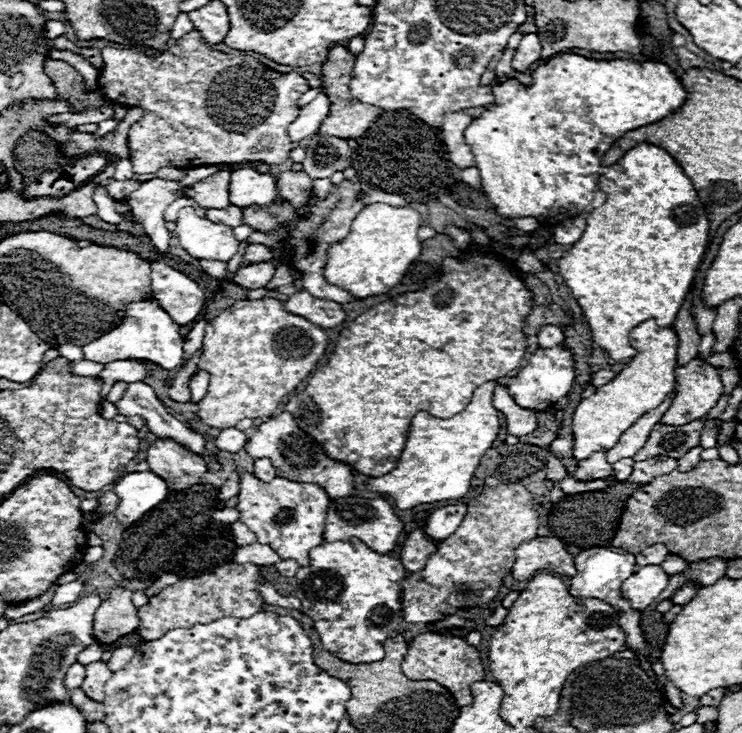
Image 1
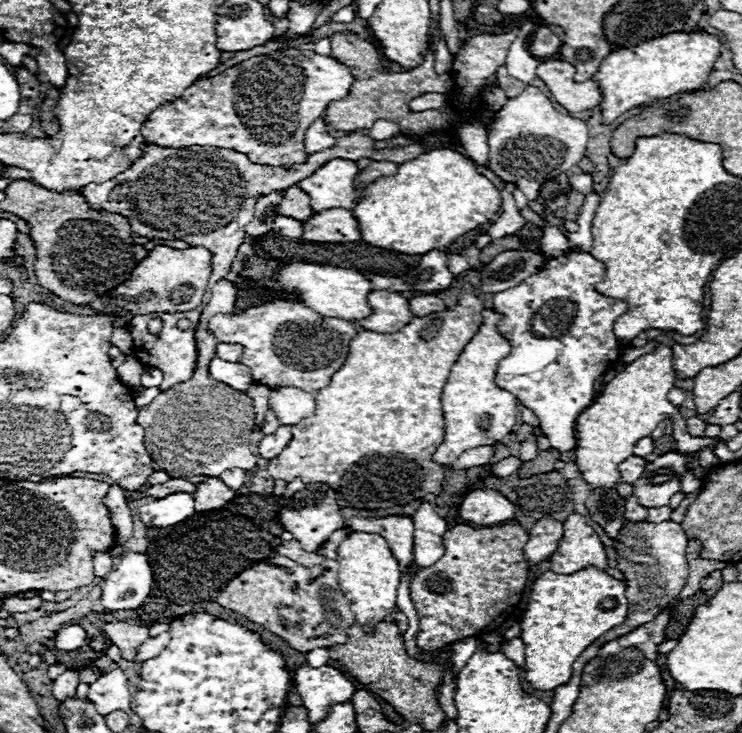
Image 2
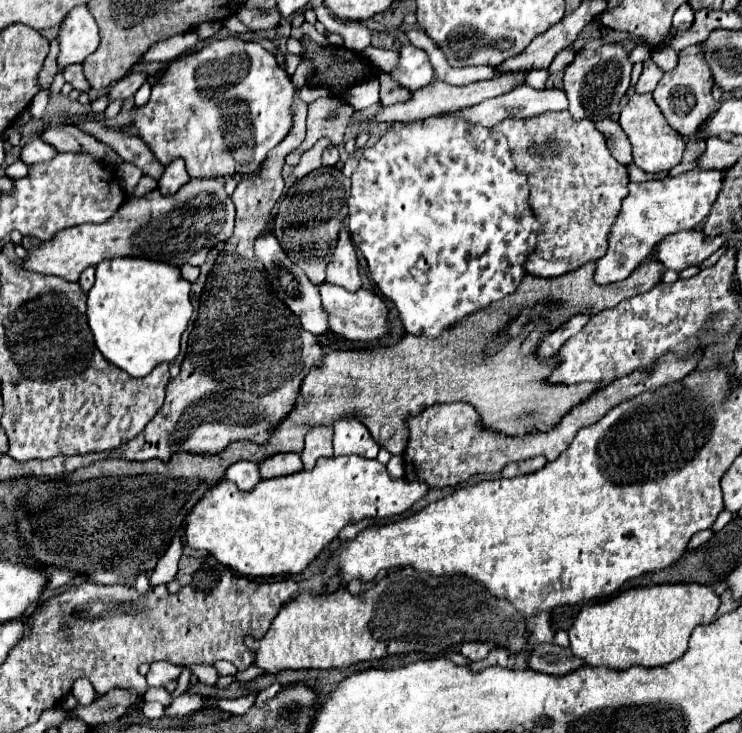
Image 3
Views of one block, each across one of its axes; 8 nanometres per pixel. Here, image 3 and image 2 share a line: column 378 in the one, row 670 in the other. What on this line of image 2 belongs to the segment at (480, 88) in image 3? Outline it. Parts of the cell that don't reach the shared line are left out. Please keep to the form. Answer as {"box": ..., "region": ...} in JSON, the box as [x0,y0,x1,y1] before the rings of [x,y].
{"box":[88,668,132,716],"region":[[[114,668],[102,674],[96,684],[90,684],[88,698],[96,704],[96,710],[102,716],[114,710],[124,710],[126,714],[132,714],[130,712],[130,702],[132,702],[130,682],[120,668]]]}

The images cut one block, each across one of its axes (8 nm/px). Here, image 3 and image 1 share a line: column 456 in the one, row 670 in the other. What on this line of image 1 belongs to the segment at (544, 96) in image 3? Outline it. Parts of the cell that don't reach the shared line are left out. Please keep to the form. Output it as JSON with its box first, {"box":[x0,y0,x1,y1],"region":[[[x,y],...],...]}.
{"box":[108,646,134,672],"region":[[[122,646],[122,648],[116,648],[112,652],[112,658],[108,660],[108,668],[112,668],[112,672],[124,668],[124,664],[128,664],[128,660],[134,656],[134,648],[132,646]]]}

